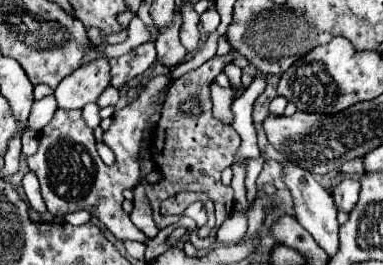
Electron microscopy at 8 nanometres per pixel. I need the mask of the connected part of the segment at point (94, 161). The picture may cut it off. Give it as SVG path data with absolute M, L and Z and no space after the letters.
M58 109L52 121L40 131L38 143L38 151L32 157L26 157L26 165L38 177L42 199L52 215L62 217L66 213L84 209L98 217L116 239L148 241L148 237L134 227L129 215L122 211L122 191L138 181L138 173L116 173L114 167L102 163L96 151L94 131L84 123L82 111Z

